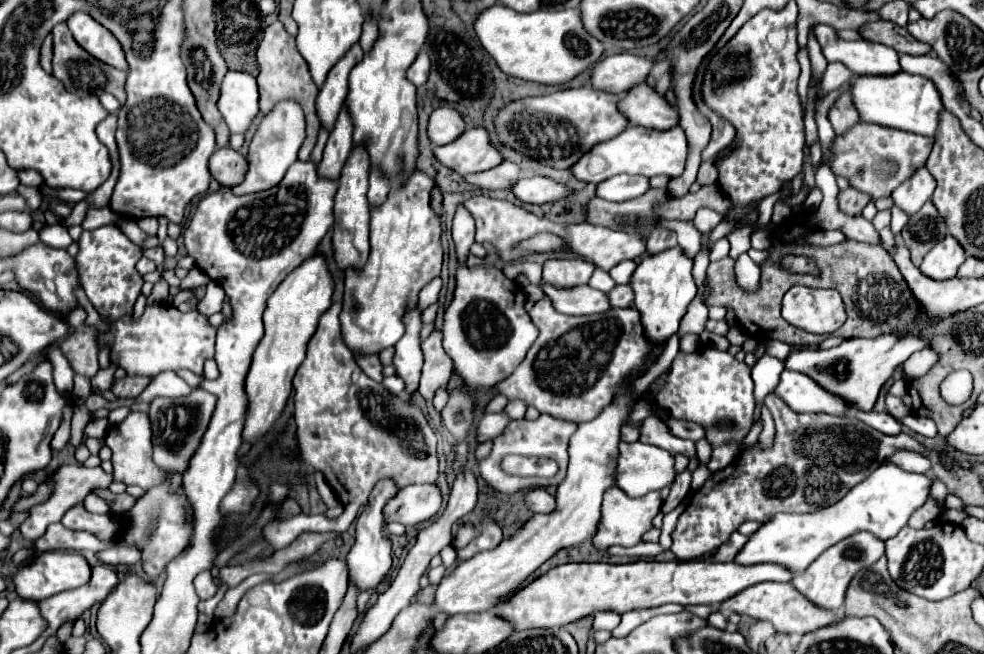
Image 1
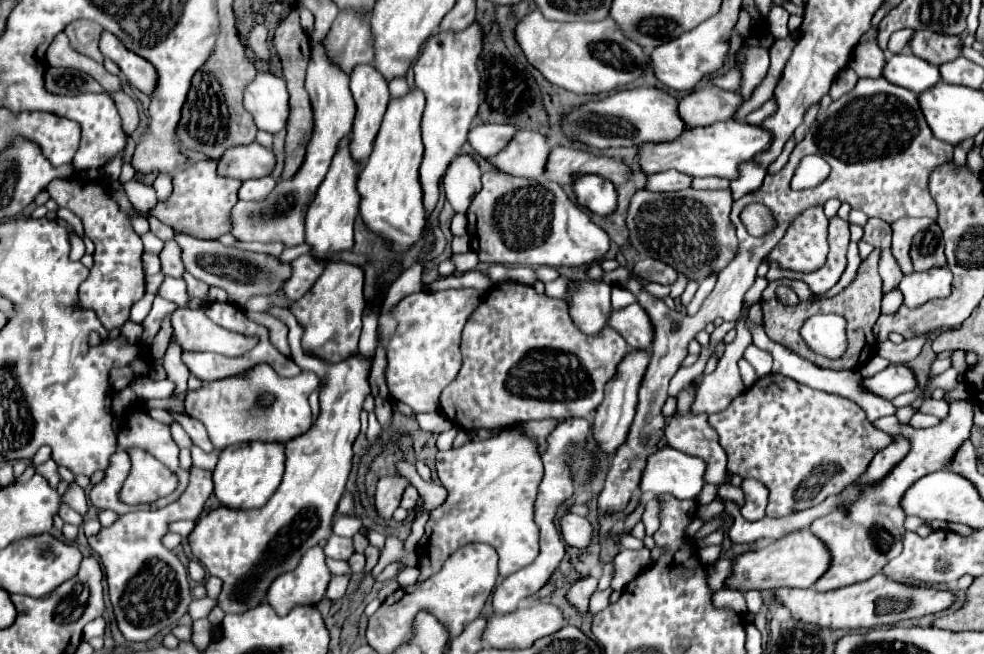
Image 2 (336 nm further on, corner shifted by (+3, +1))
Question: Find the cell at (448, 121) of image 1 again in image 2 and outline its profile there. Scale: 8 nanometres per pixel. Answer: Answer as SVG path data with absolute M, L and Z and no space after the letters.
M477 125L469 131L467 139L471 143L471 147L475 149L475 153L479 153L481 157L489 157L495 155L497 151L501 151L507 141L515 135L515 127L511 125Z

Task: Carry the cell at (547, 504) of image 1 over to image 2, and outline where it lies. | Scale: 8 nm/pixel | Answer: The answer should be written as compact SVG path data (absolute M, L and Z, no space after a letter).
M565 513L565 515L559 519L559 525L561 525L563 539L565 539L571 547L583 549L583 547L589 545L593 527L591 527L591 523L589 523L585 517L579 517L579 515L573 515L573 513Z

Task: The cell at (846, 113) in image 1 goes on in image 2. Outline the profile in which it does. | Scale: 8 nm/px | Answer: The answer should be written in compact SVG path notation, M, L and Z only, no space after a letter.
M845 67L845 69L839 73L839 77L835 79L835 83L833 83L831 91L829 91L831 99L837 101L839 97L843 97L843 95L847 95L849 91L853 91L853 87L857 85L857 79L859 79L859 77L855 75L855 71L851 71L849 67Z

